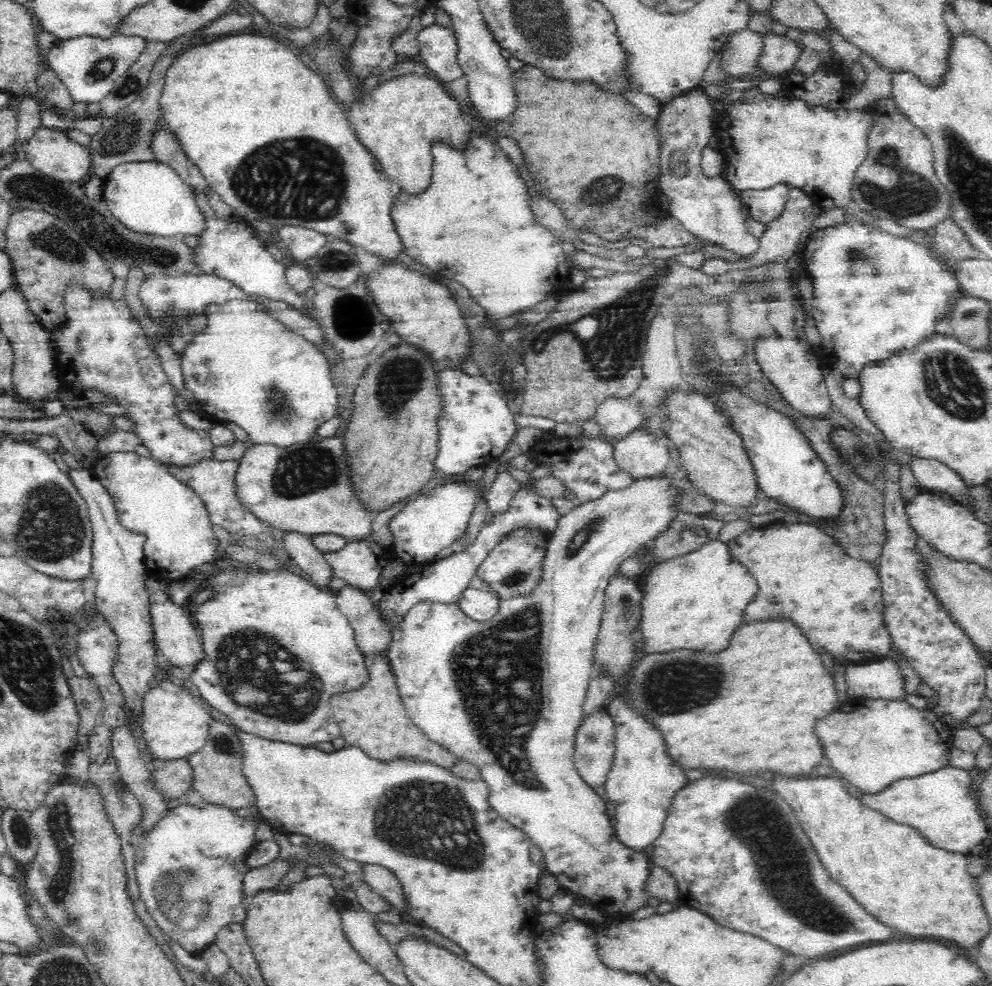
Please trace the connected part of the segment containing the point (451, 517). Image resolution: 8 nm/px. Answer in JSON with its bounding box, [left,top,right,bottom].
[389,483,480,567]

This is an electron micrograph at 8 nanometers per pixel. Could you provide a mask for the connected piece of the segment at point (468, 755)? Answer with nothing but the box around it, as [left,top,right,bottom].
[386,474,684,917]

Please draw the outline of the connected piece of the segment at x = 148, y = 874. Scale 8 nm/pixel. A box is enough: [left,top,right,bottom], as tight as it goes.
[136,802,260,954]

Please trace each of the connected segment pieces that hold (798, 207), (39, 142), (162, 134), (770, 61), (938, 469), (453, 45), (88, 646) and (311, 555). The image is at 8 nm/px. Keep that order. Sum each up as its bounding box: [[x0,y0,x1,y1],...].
[[700,187,814,276],[23,125,91,183],[152,120,208,191],[759,31,804,75],[909,458,972,498],[417,24,463,82],[75,623,119,676],[279,532,333,588]]

